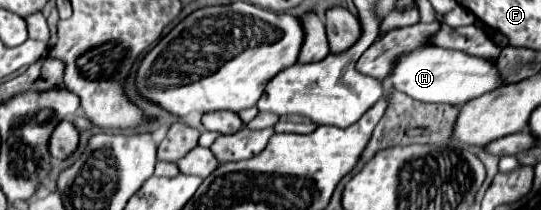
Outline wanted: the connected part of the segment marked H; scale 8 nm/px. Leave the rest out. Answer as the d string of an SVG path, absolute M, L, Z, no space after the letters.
M431 45L399 57L389 79L397 91L403 91L413 99L419 99L425 103L447 103L447 105L457 105L457 107L479 95L491 93L507 85L493 61L471 57L463 51L453 51L453 49L443 49L443 47L439 49Z

